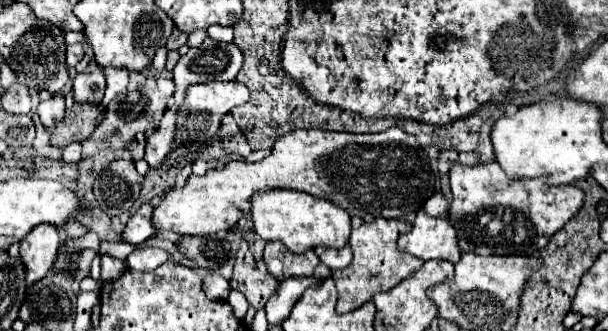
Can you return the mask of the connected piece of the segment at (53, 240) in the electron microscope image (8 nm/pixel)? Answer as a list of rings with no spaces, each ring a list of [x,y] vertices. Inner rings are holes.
[[[40,224],[24,236],[24,240],[20,242],[20,258],[26,264],[28,284],[44,278],[52,270],[58,246],[60,232],[56,230],[56,226]]]

